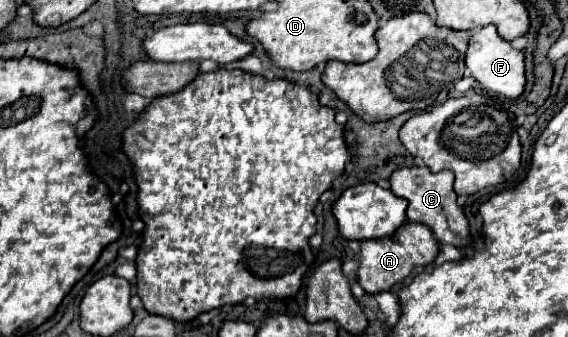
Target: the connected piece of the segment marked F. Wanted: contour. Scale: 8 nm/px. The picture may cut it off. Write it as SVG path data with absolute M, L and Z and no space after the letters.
M482 27L478 31L470 33L470 43L466 51L466 67L470 69L472 77L486 89L500 93L508 99L516 99L522 95L526 77L524 77L524 53L512 49L512 45L504 39L498 39L498 33L494 27Z

